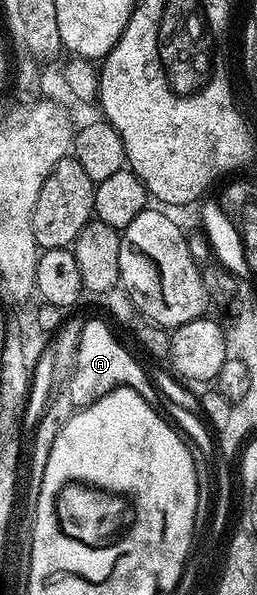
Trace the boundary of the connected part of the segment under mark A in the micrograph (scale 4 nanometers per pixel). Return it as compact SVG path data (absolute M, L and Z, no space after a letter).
M84 319L81 330L79 349L76 350L75 371L69 381L71 383L71 400L75 400L75 408L88 408L94 400L100 400L105 394L109 394L114 388L131 388L149 406L156 410L164 407L165 401L160 389L151 385L147 372L123 349L123 344L111 333L111 328L103 320Z

